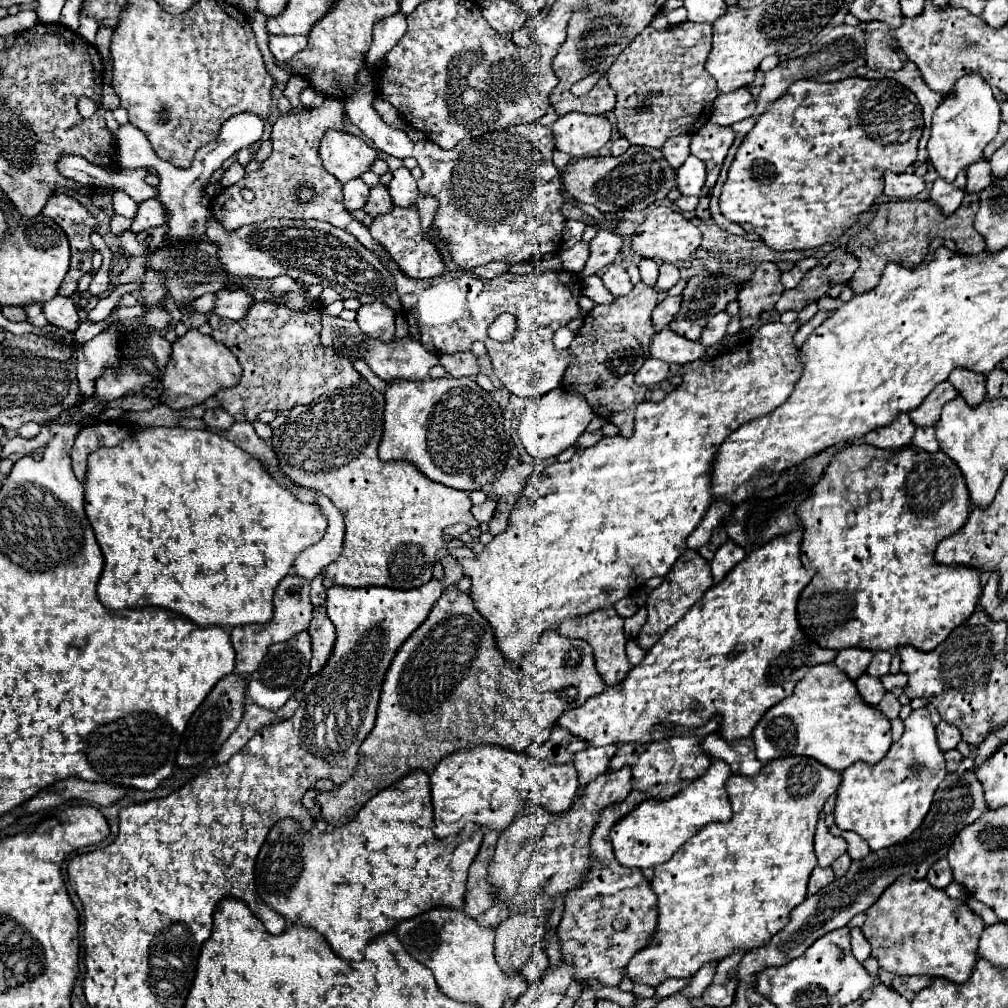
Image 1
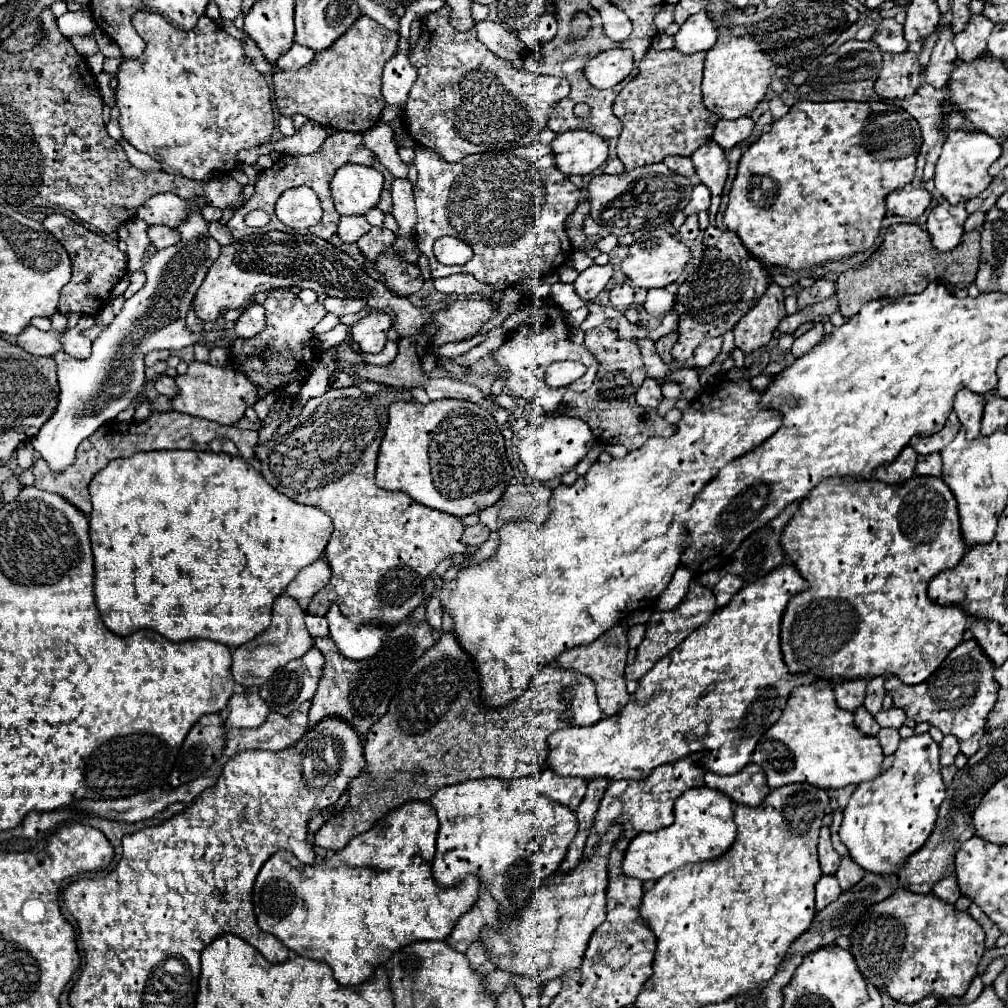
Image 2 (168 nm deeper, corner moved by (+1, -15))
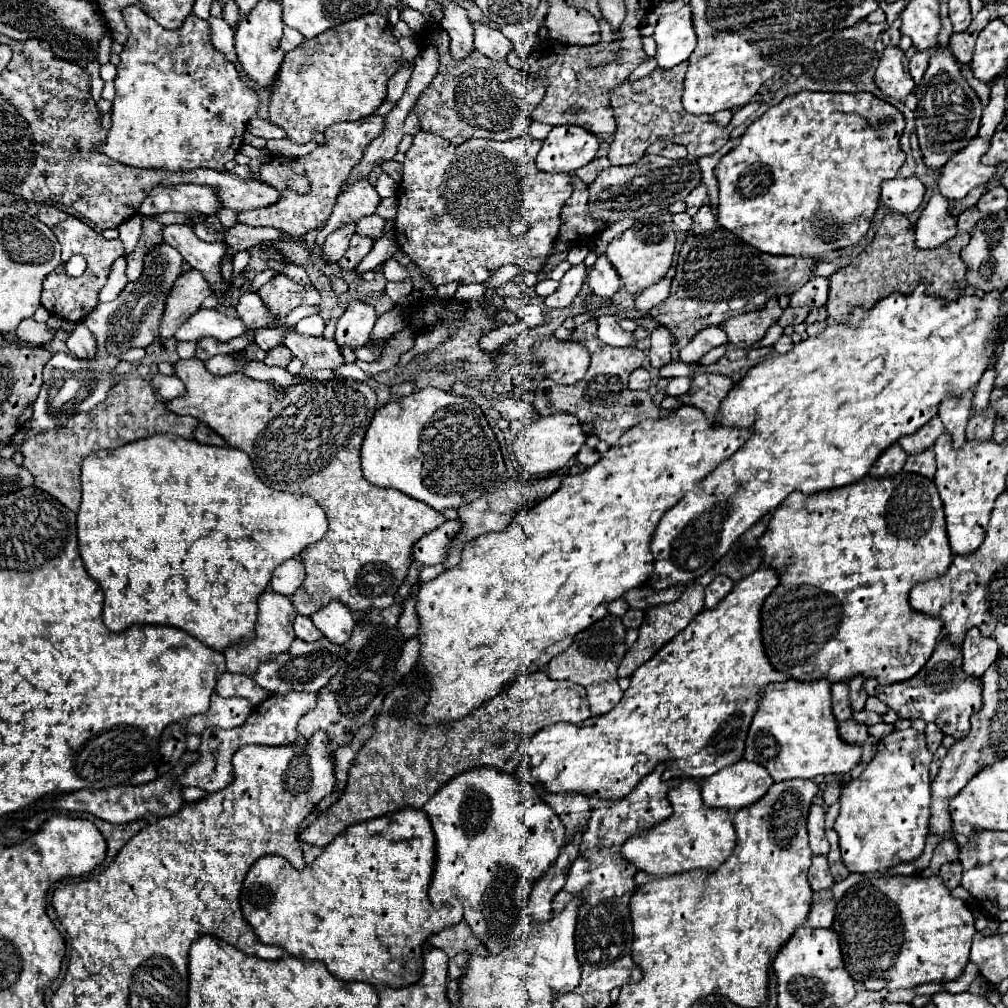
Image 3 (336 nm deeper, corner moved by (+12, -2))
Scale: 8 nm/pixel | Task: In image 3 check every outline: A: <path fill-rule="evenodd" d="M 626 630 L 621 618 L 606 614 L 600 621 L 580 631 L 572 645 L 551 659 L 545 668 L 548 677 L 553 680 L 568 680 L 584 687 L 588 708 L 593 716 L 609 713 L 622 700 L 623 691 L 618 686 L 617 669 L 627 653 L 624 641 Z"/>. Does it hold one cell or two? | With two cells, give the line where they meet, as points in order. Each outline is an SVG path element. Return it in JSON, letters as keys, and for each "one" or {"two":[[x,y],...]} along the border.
{"A":"one"}

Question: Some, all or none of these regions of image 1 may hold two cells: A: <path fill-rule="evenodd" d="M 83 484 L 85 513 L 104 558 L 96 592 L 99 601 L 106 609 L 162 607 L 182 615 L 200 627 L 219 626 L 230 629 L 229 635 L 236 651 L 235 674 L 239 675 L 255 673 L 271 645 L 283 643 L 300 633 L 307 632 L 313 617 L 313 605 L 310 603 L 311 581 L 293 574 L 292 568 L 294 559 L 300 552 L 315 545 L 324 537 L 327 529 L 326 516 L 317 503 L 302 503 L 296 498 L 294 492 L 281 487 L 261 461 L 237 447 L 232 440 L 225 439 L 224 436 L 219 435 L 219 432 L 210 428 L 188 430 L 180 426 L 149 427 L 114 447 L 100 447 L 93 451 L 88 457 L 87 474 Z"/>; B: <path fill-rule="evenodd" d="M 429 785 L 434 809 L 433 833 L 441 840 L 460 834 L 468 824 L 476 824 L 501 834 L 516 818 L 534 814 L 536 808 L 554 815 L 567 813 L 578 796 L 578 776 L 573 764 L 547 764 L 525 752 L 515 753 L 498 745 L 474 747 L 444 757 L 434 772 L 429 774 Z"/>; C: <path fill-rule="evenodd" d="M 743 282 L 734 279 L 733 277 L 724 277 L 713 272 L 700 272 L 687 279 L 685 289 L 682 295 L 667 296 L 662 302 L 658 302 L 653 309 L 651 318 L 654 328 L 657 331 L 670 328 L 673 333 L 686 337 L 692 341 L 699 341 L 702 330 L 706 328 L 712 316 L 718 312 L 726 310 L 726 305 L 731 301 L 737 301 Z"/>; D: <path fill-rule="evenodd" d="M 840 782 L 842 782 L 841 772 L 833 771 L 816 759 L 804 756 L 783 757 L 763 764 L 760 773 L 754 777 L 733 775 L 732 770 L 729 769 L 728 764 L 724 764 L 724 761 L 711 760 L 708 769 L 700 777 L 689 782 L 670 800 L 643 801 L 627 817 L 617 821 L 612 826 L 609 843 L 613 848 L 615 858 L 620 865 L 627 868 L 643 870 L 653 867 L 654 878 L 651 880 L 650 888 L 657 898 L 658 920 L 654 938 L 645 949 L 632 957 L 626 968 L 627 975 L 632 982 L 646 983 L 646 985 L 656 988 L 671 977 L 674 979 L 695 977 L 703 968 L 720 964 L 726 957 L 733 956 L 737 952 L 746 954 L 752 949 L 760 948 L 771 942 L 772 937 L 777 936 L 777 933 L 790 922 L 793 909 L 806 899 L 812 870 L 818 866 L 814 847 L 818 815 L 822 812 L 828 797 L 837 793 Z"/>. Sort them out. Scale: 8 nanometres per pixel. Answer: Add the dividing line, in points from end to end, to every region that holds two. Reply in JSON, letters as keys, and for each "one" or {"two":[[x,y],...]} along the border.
{"A":{"two":[[291,573],[274,589],[273,609],[269,620],[263,623],[241,624],[230,629]]},"B":"one","C":{"two":[[681,295],[678,311],[667,325]]},"D":{"two":[[732,774],[725,782],[732,815],[724,822],[708,822],[669,859],[655,868]]}}

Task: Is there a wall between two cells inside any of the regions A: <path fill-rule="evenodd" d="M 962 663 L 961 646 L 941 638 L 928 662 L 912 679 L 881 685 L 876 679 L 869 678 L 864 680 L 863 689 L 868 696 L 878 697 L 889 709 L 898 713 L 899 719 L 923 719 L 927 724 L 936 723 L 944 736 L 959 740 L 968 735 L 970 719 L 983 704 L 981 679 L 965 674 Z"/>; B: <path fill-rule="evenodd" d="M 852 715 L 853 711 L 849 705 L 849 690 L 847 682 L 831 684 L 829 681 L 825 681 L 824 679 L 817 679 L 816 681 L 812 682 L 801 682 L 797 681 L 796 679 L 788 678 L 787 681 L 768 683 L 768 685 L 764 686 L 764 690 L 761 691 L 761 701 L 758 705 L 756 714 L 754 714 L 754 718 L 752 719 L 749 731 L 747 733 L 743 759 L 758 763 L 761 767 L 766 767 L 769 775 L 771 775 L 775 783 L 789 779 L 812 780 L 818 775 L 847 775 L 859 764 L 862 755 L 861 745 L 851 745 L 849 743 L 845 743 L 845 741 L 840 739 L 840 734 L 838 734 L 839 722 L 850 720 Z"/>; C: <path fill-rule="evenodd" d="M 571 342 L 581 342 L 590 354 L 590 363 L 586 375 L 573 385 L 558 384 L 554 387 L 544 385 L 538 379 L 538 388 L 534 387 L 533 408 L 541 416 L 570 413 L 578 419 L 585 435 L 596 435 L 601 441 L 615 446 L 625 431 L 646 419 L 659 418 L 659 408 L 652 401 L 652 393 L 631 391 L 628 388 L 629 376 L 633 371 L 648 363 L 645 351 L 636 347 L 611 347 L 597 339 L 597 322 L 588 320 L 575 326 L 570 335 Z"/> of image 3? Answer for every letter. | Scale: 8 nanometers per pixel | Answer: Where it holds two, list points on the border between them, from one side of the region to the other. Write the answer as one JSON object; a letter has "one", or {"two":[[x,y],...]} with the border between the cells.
{"A":"one","B":{"two":[[832,684],[830,687],[832,714],[838,722]]},"C":"one"}

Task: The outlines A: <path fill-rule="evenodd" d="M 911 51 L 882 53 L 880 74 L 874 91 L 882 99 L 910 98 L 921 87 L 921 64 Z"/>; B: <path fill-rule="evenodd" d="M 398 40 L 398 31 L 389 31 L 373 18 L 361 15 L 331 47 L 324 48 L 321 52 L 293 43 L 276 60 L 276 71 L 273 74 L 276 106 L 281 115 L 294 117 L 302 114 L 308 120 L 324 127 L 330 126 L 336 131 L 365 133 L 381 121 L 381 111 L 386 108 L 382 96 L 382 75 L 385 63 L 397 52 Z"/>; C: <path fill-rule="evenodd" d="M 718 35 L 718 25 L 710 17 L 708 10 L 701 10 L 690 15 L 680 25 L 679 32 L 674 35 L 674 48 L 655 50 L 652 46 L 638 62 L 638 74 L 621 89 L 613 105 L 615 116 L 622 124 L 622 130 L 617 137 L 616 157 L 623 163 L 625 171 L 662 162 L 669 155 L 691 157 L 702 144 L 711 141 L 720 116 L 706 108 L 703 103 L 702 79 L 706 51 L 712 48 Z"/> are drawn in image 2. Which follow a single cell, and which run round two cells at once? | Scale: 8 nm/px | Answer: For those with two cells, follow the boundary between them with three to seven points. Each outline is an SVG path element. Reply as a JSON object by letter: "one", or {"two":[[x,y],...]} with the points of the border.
{"A":"one","B":{"two":[[316,52],[309,63],[296,70],[276,69]]},"C":{"two":[[674,47],[684,54],[699,50],[705,51]]}}

